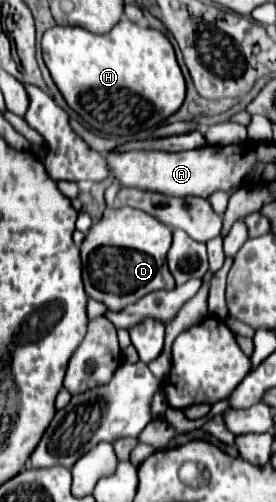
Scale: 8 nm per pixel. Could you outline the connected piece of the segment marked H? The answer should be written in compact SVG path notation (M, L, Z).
M127 18L107 34L91 34L79 26L53 26L41 46L43 62L69 108L99 132L131 136L149 130L175 114L185 100L185 78L171 42L159 30L141 28Z

